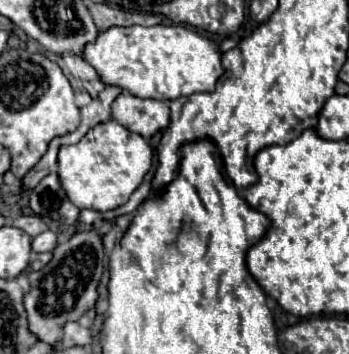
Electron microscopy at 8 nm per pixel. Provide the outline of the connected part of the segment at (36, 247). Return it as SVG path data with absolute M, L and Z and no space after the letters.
M45 230L43 234L35 236L31 242L33 252L53 252L55 246L57 246L57 234L51 230Z

